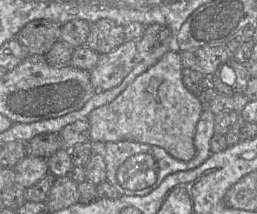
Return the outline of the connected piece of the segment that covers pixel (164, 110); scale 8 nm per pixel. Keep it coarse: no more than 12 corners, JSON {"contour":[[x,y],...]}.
{"contour":[[166,52],[88,115],[91,142],[196,155],[206,105]]}

